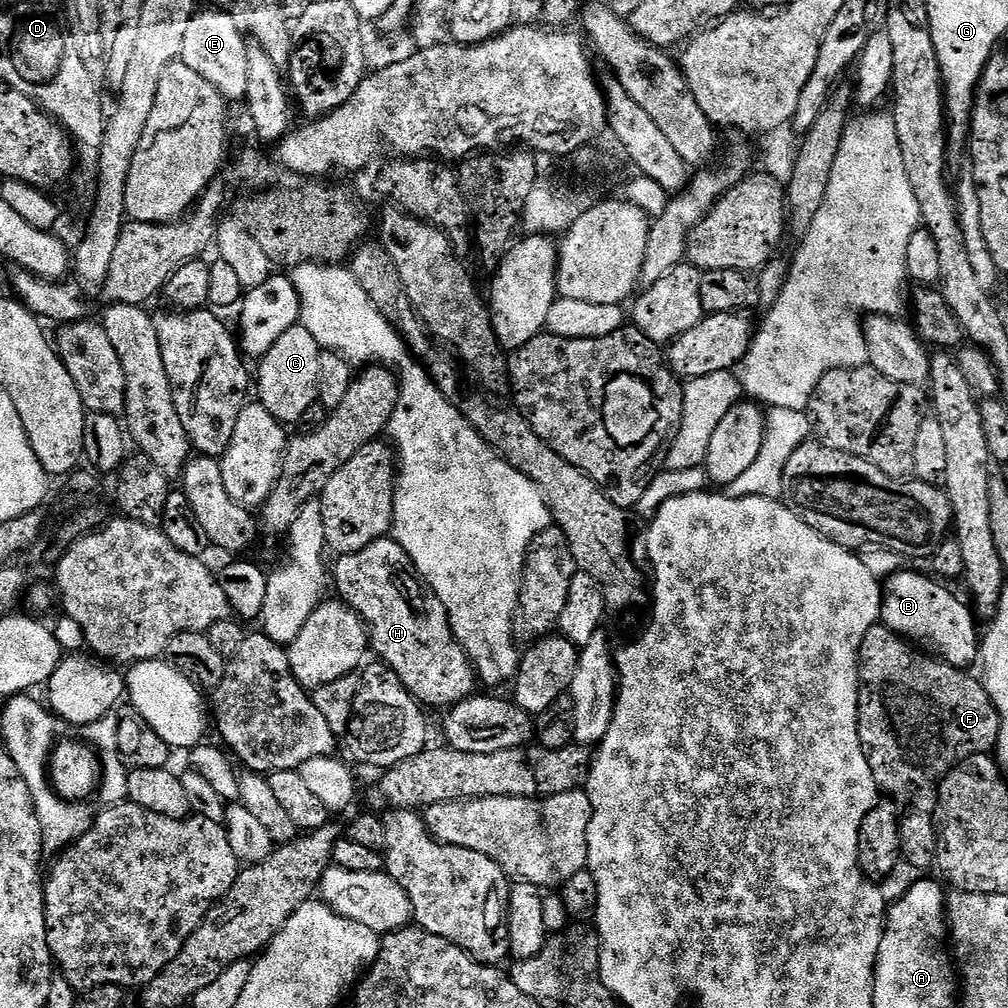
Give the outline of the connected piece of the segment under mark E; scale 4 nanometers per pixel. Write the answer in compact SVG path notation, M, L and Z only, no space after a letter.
M219 10L197 11L190 26L186 26L186 35L182 37L180 58L190 70L202 74L210 86L214 86L224 95L225 101L244 100L246 94L246 37L238 30L234 18Z

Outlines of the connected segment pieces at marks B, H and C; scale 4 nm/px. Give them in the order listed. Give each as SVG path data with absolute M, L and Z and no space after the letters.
M901 570L887 577L882 588L880 619L885 628L897 632L913 645L935 654L950 666L971 669L971 664L977 663L982 643L981 633L976 633L977 617L965 601L964 605L944 585L947 583L929 576Z
M385 538L383 540L375 540L370 542L370 546L366 546L357 552L350 552L339 557L340 560L336 564L336 592L335 595L339 597L343 603L350 605L360 615L364 622L364 627L368 630L368 643L373 653L377 652L379 659L387 664L389 668L394 670L394 674L398 674L398 678L406 686L406 690L411 696L415 696L421 705L427 706L429 709L440 708L439 710L447 710L452 705L462 702L473 695L478 688L478 677L475 668L472 667L472 661L468 659L468 655L464 653L464 648L456 640L455 634L452 633L452 627L448 621L446 608L442 606L439 598L432 593L431 588L420 579L414 562L406 554L406 550L402 550L402 546L396 540Z
M297 323L292 329L286 330L268 353L258 360L260 369L254 372L254 392L258 402L274 418L285 426L295 425L303 412L318 400L318 374L320 373L321 346L306 330L304 325Z

